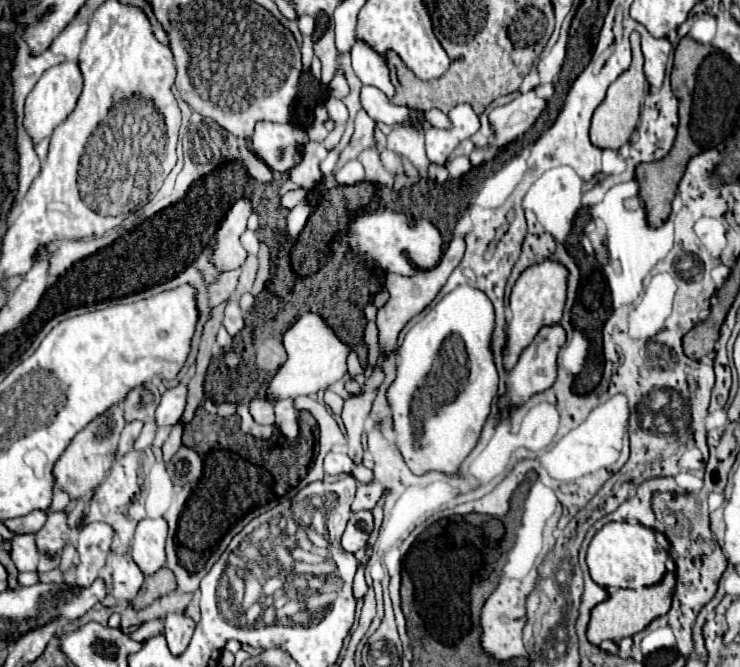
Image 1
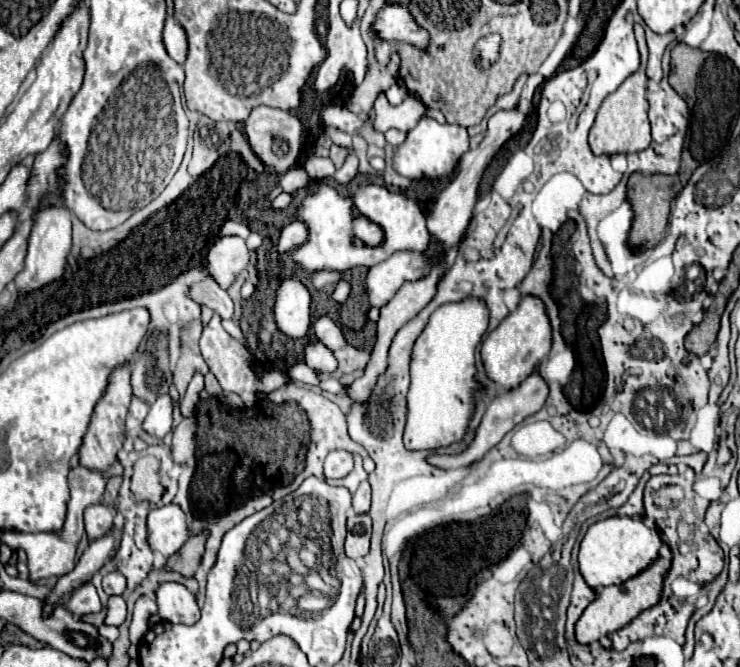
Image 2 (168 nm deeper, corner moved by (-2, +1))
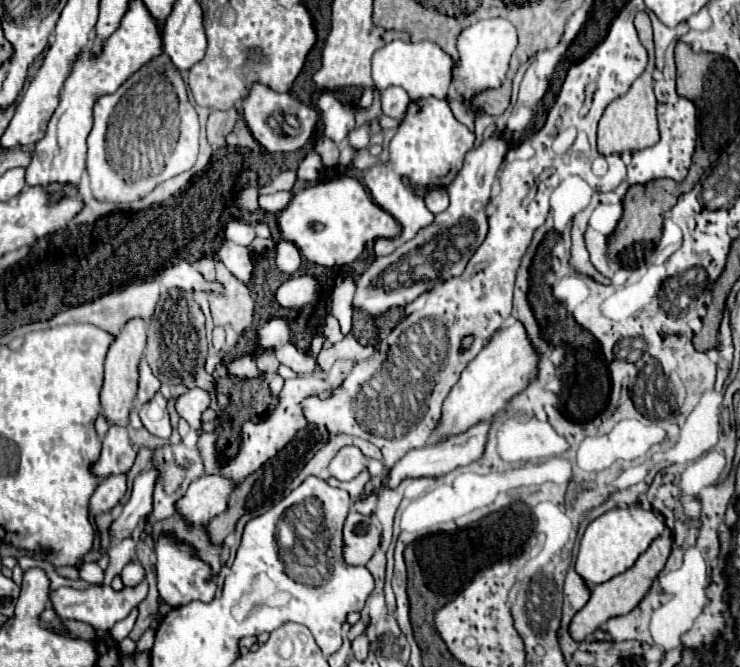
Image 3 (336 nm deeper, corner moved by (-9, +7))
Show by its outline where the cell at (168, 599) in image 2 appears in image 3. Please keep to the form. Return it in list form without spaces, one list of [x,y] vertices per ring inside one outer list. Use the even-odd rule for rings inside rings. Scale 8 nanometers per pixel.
[[[161,537],[155,543],[155,553],[157,553],[157,585],[159,585],[159,595],[165,605],[169,607],[185,607],[191,601],[203,601],[209,603],[215,597],[215,579],[209,571],[209,566],[204,561],[195,559],[195,550],[189,545],[175,545],[169,537]]]

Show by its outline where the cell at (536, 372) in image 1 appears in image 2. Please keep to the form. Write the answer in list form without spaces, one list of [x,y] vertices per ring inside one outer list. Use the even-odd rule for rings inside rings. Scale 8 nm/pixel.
[[[532,373],[532,377],[528,377],[528,381],[524,381],[524,385],[520,385],[520,389],[512,389],[512,391],[506,391],[502,395],[498,395],[488,407],[486,407],[486,413],[474,433],[474,439],[472,443],[460,451],[460,453],[454,453],[454,455],[440,455],[436,451],[432,451],[426,461],[438,469],[456,469],[456,467],[466,467],[466,465],[472,465],[476,461],[480,461],[508,431],[512,431],[518,423],[522,423],[528,415],[534,415],[536,411],[542,409],[544,401],[548,397],[548,385],[544,383],[542,377],[538,377],[538,373]]]

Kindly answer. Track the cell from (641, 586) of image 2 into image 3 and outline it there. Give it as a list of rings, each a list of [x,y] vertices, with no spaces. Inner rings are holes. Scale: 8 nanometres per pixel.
[[[665,533],[665,535],[659,535],[651,545],[649,549],[635,561],[635,565],[631,569],[627,569],[625,573],[609,579],[607,583],[601,583],[597,585],[593,591],[591,591],[591,599],[587,601],[587,605],[573,617],[571,625],[569,625],[569,631],[571,631],[571,637],[575,641],[583,641],[585,637],[589,637],[595,629],[599,629],[603,623],[607,623],[607,619],[615,617],[615,615],[627,615],[627,611],[633,611],[641,601],[643,597],[647,595],[647,591],[651,589],[651,583],[655,581],[655,577],[665,569],[665,563],[671,555],[671,535]]]

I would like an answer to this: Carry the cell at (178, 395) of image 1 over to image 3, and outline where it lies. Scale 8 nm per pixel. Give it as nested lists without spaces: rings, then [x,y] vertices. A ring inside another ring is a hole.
[[[157,393],[147,405],[141,407],[139,417],[143,421],[143,427],[153,433],[155,437],[169,439],[171,435],[171,423],[169,423],[169,411],[167,411],[167,399]]]

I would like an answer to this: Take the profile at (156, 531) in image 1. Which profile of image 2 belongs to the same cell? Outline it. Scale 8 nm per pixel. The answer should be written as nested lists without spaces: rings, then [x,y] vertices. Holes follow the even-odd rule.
[[[170,503],[154,509],[148,515],[148,543],[152,551],[170,557],[188,541],[188,537],[186,513],[180,509],[180,505]]]

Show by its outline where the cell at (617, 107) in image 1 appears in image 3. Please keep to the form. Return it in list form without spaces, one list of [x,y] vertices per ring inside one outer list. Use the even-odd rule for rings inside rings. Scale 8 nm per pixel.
[[[637,13],[635,15],[635,29],[639,33],[639,39],[643,47],[649,51],[649,65],[643,71],[641,77],[637,77],[631,85],[631,89],[611,101],[599,121],[599,131],[597,131],[597,147],[601,155],[611,155],[611,153],[623,153],[623,151],[637,151],[651,147],[659,141],[659,129],[657,129],[657,115],[655,115],[655,95],[653,95],[653,69],[655,69],[655,55],[653,55],[653,29],[647,13]]]

